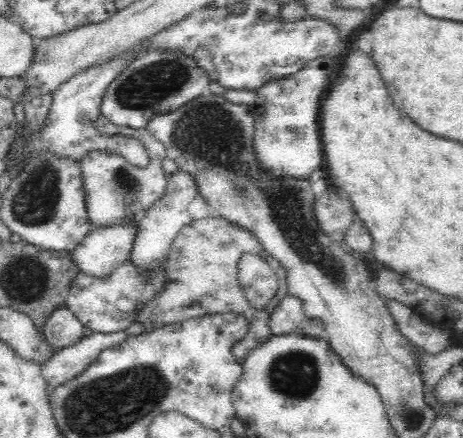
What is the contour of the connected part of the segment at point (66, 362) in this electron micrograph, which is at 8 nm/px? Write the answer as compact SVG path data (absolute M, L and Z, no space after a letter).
M124 330L109 334L94 332L82 337L74 345L60 348L46 365L41 366L41 374L45 378L48 389L60 387L72 381L74 377L78 377L103 349L122 341L125 337Z

